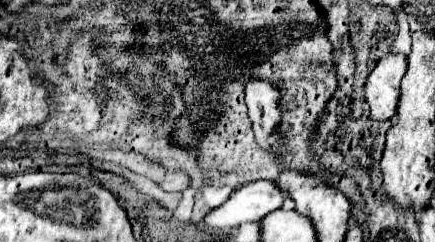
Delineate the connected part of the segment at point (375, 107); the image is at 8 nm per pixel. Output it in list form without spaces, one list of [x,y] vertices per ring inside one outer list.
[[[384,55],[364,85],[364,97],[370,105],[370,119],[386,121],[396,115],[400,79],[406,73],[406,55]]]

